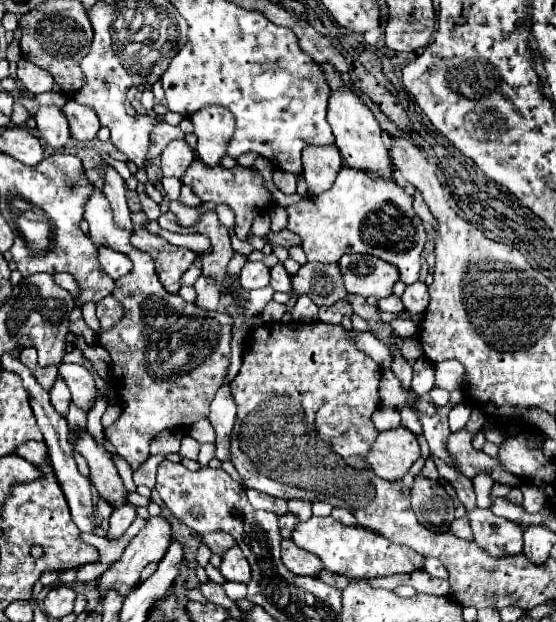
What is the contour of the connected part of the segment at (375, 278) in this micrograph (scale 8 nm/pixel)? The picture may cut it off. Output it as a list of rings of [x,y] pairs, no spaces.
[[[346,254],[340,258],[338,266],[344,278],[344,288],[364,298],[388,298],[392,286],[400,278],[400,272],[396,272],[392,264],[384,264],[384,260],[368,254]]]

